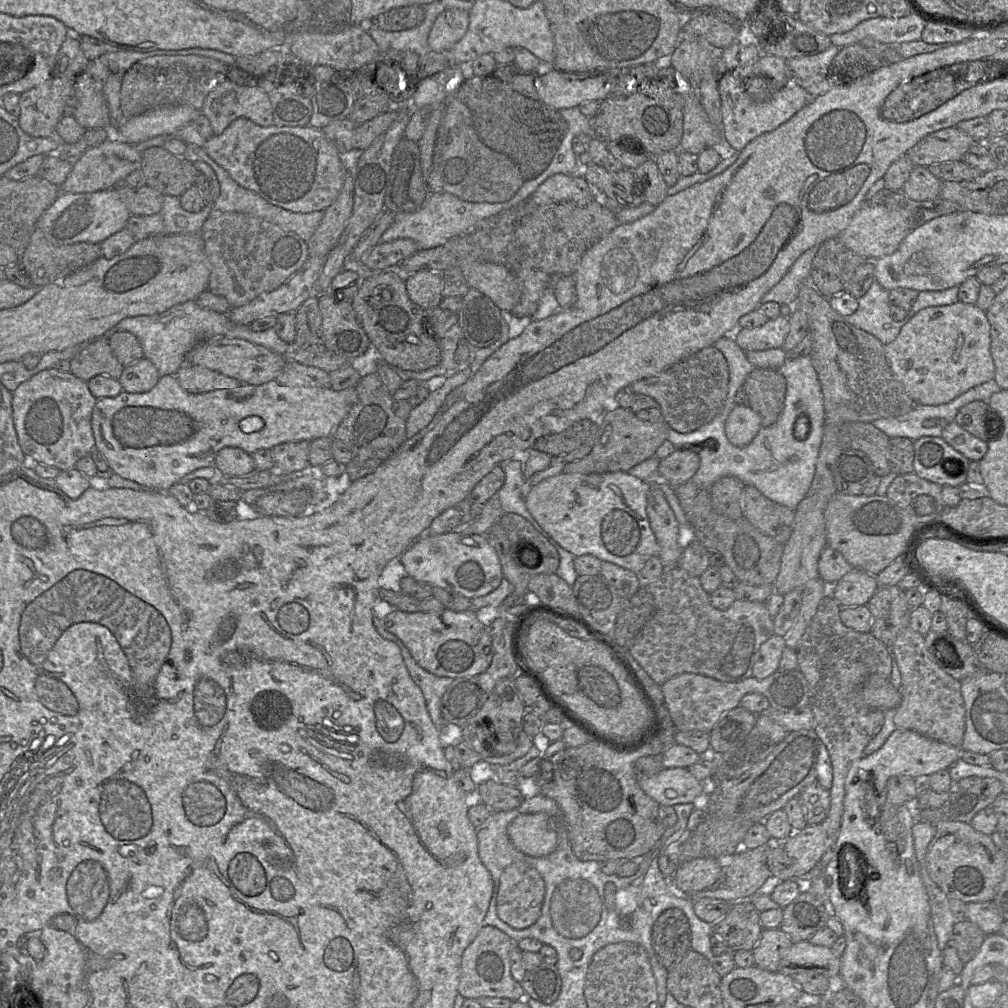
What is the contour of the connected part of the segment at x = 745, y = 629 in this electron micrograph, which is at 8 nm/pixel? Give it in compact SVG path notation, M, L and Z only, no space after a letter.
M679 566L666 568L663 574L656 580L650 582L641 582L641 588L649 592L655 602L655 613L653 617L646 623L632 644L628 647L629 654L643 668L649 677L657 684L662 685L674 676L682 673L695 673L714 678L721 682L740 682L752 676L752 669L757 658L760 646L767 641L774 633L773 618L769 615L766 603L757 601L735 600L734 603L724 610L719 610L712 606L710 602L710 594L702 587L699 577L690 575L686 570Z

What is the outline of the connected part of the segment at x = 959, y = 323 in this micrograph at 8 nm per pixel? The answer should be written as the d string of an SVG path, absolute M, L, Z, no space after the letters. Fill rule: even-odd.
M957 301L921 309L904 324L896 339L884 346L884 351L894 377L915 404L946 404L969 389L993 379L995 374L990 352L990 324L986 311L976 304Z

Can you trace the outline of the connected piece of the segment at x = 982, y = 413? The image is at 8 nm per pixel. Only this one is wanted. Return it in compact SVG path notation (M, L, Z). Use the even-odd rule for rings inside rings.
M972 401L961 407L955 416L955 422L973 436L988 441L992 438L992 430L998 432L1001 425L997 415L989 411L988 404L983 401Z

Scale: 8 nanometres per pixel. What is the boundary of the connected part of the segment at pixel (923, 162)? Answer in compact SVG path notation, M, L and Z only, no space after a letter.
M949 127L927 135L905 155L914 166L928 167L936 163L962 160L974 142L969 134L957 127Z

